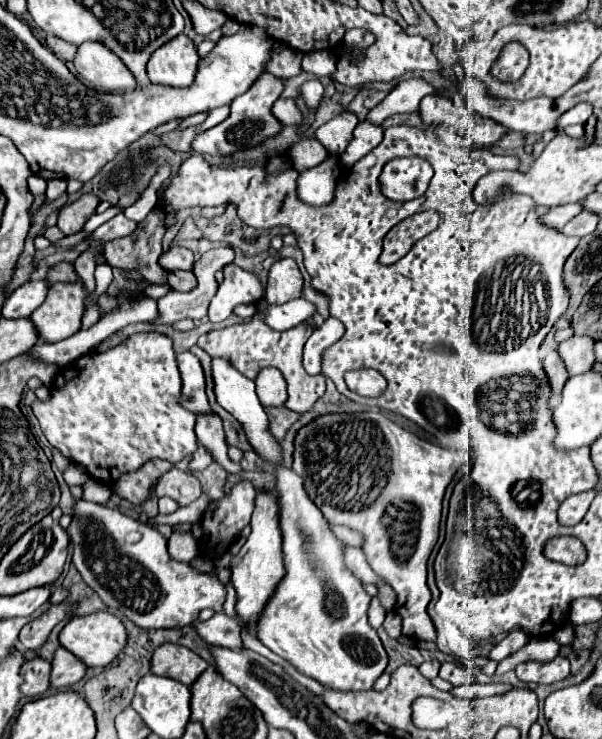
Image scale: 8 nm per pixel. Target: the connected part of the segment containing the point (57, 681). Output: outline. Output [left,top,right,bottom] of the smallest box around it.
[50,648,86,690]

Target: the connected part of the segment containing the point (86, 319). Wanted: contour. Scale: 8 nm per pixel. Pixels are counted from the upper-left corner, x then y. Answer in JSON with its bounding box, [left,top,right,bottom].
[82,304,100,330]

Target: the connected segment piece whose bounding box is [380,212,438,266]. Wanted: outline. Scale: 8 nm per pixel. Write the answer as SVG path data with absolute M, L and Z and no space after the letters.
M420 212L414 218L402 220L398 226L394 226L384 236L384 248L380 254L382 264L394 264L402 256L408 254L408 250L414 246L418 238L424 238L438 226L438 214L434 212Z

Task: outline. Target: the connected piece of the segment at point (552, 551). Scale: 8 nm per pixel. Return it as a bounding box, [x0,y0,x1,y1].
[546,538,586,564]

